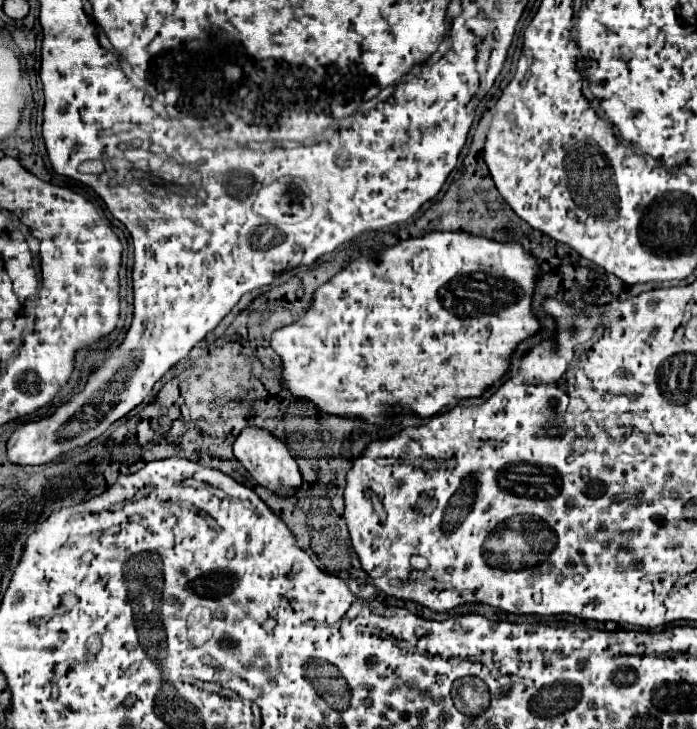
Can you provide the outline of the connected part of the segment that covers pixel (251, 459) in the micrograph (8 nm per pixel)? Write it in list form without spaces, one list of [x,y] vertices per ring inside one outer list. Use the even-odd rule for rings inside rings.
[[[246,426],[234,440],[234,456],[240,460],[240,464],[252,474],[252,478],[258,484],[270,488],[280,496],[290,496],[302,484],[302,476],[298,472],[298,464],[294,456],[288,452],[286,444],[266,428]]]

